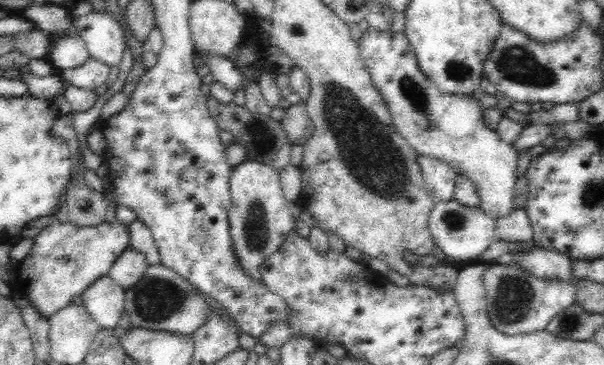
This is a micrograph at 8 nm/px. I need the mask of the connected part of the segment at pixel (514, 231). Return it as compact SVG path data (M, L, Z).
M516 208L507 216L495 220L496 241L530 242L533 241L533 229L525 208Z

